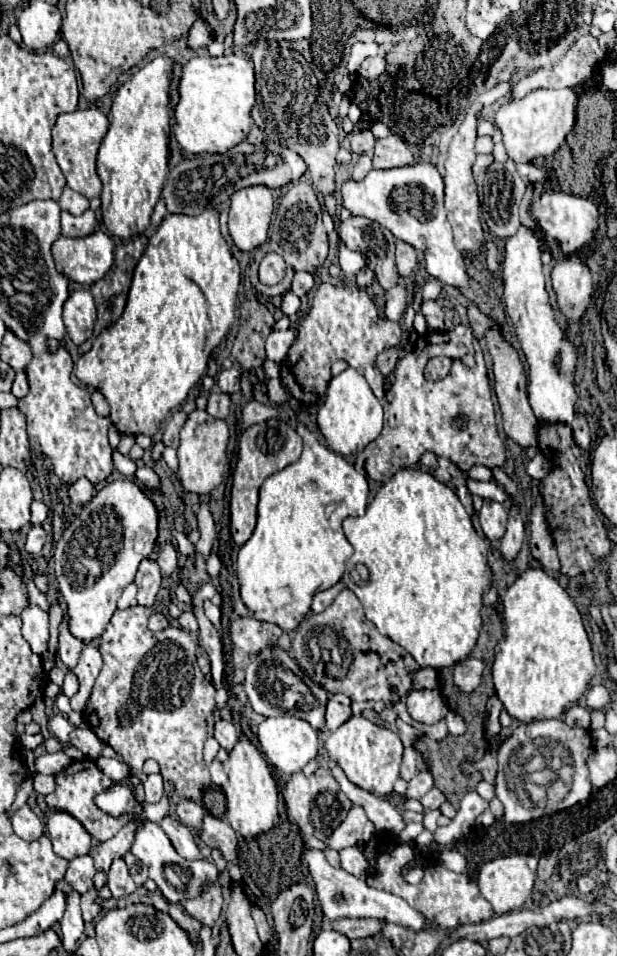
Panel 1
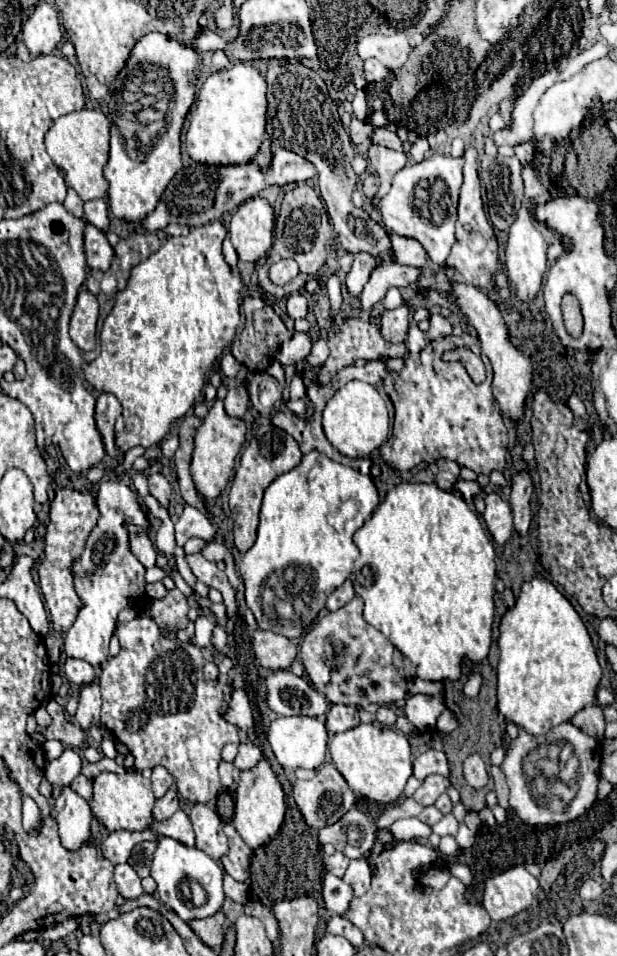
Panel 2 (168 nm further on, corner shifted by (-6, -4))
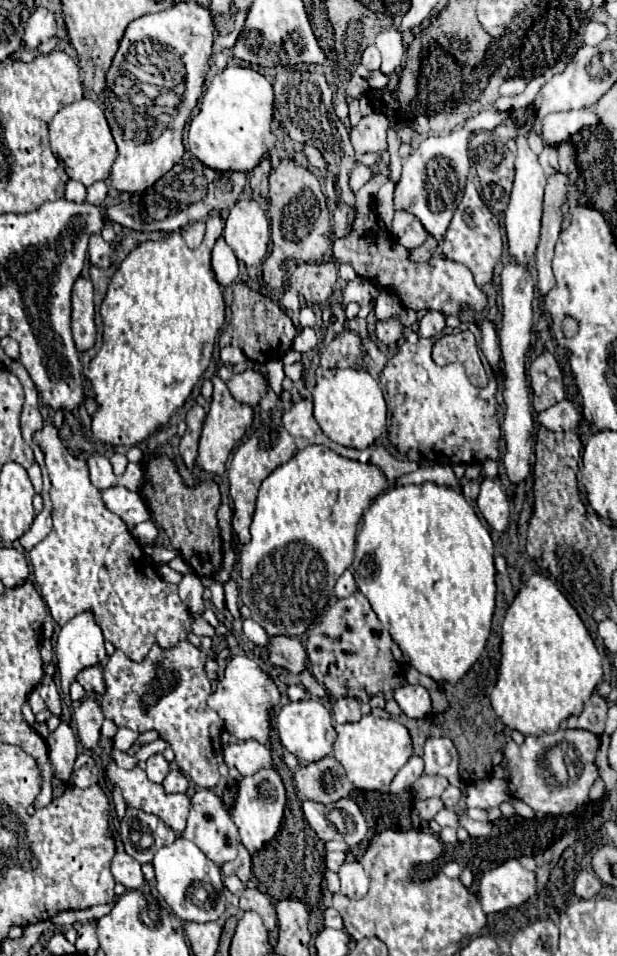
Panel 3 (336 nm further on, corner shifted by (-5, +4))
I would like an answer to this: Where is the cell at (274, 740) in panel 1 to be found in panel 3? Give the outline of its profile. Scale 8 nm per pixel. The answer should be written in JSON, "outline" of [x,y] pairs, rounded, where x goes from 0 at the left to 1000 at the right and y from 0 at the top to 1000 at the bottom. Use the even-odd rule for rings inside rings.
{"outline":[[[502,730],[486,734],[470,734],[467,738],[460,738],[447,751],[447,764],[457,780],[489,797],[512,797],[532,791],[545,774],[545,764],[538,762],[535,745],[515,732],[502,732]]]}

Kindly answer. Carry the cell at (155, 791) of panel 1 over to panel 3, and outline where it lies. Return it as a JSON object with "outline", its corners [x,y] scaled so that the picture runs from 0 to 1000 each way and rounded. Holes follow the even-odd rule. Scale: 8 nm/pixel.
{"outline":[[[246,789],[237,799],[240,799],[240,801],[237,801],[237,810],[240,810],[240,814],[243,814],[246,818],[253,818],[253,820],[259,820],[259,818],[269,814],[269,810],[276,808],[276,799],[266,795],[263,789]]]}

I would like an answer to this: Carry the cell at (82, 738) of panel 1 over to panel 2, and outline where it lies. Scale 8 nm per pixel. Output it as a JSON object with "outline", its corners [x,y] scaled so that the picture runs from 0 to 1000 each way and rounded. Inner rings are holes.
{"outline":[[[79,730],[73,741],[83,749],[83,757],[76,759],[73,770],[79,774],[96,774],[96,776],[102,776],[105,780],[115,780],[115,782],[135,782],[138,780],[138,766],[131,762],[122,762],[122,757],[115,753],[105,755],[102,738],[96,738],[89,734],[89,730]]]}

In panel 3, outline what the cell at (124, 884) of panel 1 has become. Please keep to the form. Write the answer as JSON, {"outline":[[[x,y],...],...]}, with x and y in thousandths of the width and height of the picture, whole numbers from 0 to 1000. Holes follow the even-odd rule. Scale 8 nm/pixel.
{"outline":[[[194,891],[194,893],[185,895],[185,900],[182,900],[182,916],[185,916],[188,923],[201,925],[204,931],[220,931],[233,923],[227,904],[214,895],[207,895],[204,891]]]}

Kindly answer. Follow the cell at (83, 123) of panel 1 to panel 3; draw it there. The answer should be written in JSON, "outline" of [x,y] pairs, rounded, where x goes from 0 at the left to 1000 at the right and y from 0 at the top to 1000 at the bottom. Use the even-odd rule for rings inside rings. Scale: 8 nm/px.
{"outline":[[[133,103],[107,113],[100,113],[81,128],[81,155],[91,165],[104,169],[107,182],[113,188],[133,190],[139,197],[159,188],[172,188],[178,184],[182,169],[188,165],[188,151],[178,140],[169,115],[143,105]]]}

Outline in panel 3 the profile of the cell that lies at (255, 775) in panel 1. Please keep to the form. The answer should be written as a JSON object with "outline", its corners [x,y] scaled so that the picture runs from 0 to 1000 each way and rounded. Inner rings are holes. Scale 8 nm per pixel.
{"outline":[[[425,803],[415,810],[395,812],[389,816],[382,841],[376,845],[376,858],[386,864],[389,881],[399,885],[405,893],[421,889],[431,881],[438,881],[447,874],[460,854],[460,843],[464,843],[464,826],[457,822],[457,814],[444,803]]]}

